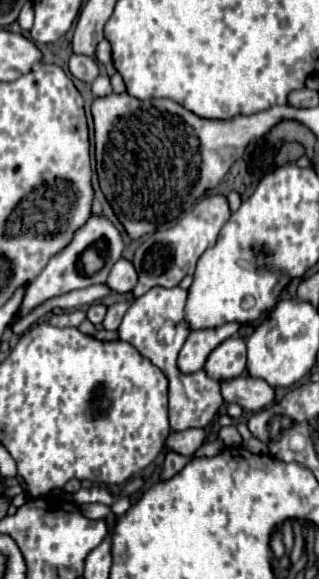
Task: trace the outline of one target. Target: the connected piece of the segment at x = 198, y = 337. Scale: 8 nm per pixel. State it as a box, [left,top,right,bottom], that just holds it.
[177,324,239,374]

